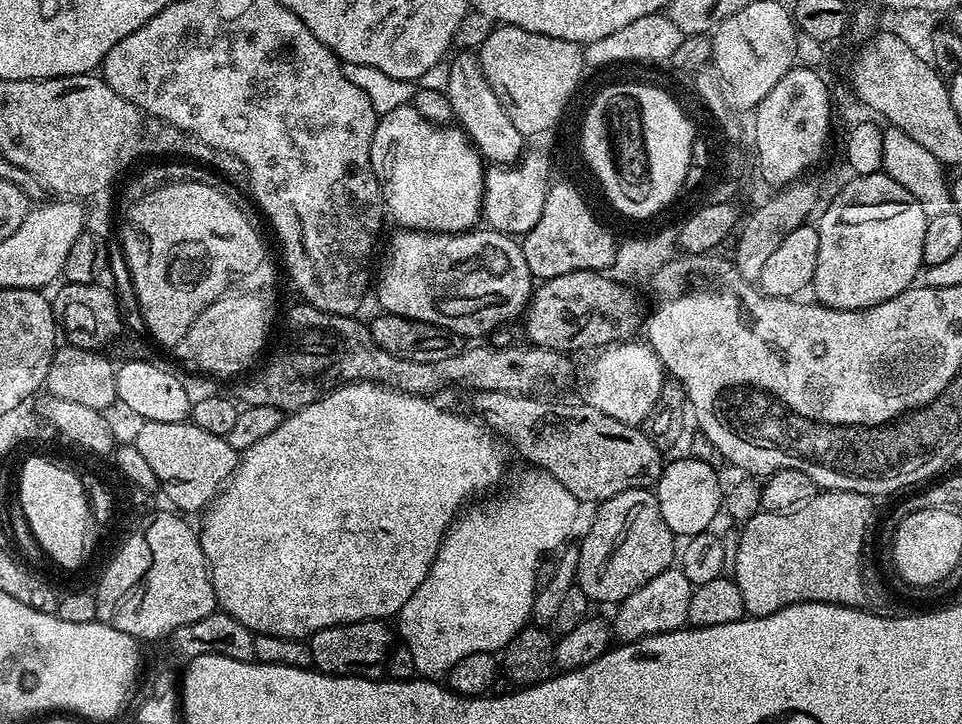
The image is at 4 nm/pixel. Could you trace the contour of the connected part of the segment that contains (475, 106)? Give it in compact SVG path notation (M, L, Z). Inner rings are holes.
M460 50L451 57L448 64L450 82L448 97L455 123L464 129L465 134L485 161L492 164L515 164L526 151L526 137L510 122L510 114L502 110L498 94L490 90L490 84L482 74L479 55L472 50Z

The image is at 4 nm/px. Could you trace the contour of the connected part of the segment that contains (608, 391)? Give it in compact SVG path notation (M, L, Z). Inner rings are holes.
M621 342L611 345L599 353L588 372L588 381L584 384L583 399L594 410L618 418L618 422L643 425L644 419L654 408L659 392L666 381L664 363L647 342Z

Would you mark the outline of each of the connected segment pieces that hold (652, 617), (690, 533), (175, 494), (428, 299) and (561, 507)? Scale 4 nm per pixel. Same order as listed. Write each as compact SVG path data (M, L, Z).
M679 566L662 570L658 578L650 578L642 590L634 590L630 598L623 600L615 609L616 617L611 617L610 627L615 639L620 642L641 640L643 636L657 636L663 632L673 632L688 624L690 598L693 584Z
M672 458L665 463L655 486L658 510L666 518L666 526L677 538L691 538L709 531L722 512L720 476L704 458Z
M146 420L139 426L134 443L142 458L146 458L150 470L154 470L159 491L164 491L165 498L173 504L169 505L184 514L203 513L236 471L238 453L234 446L230 446L225 437L210 434L191 422L179 424Z
M489 228L460 233L422 232L399 229L390 242L389 252L378 280L378 302L385 313L436 324L460 336L480 336L500 324L516 321L527 311L534 291L534 277L526 264L521 243Z
M528 471L532 472L526 473L513 486L512 492L505 494L504 500L496 500L485 508L469 507L457 515L438 546L438 554L426 578L422 578L422 586L406 598L406 606L402 606L395 617L399 639L400 636L404 639L401 640L403 647L408 648L414 658L417 677L444 678L454 662L462 662L466 654L499 653L532 620L532 607L538 591L536 572L547 552L555 553L569 543L568 535L576 528L582 504L550 473Z

